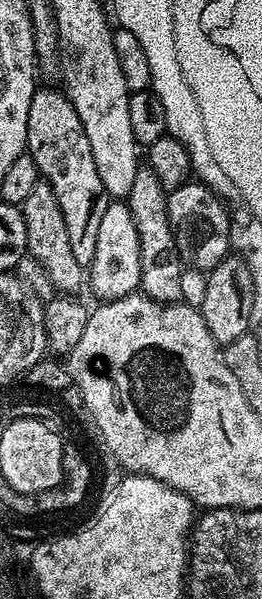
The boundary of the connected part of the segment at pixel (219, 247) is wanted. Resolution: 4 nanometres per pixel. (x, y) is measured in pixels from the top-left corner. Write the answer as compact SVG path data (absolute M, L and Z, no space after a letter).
M191 179L186 184L167 192L166 206L179 254L187 262L190 260L196 268L202 269L201 271L215 269L232 249L230 245L232 217L221 196L214 193L206 184Z

